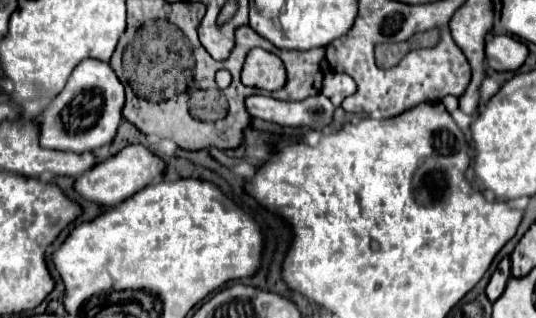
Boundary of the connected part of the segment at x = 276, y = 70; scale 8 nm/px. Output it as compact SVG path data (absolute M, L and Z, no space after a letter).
M251 51L247 55L241 81L245 81L249 87L277 91L285 85L285 79L287 75L285 75L283 61L277 55L267 51Z

